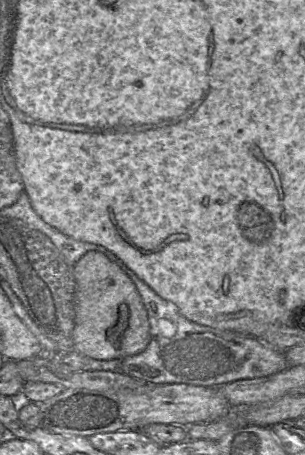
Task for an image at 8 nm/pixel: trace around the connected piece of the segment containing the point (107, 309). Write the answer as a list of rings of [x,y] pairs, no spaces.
[[[90,251],[74,265],[75,318],[72,350],[97,360],[122,360],[142,352],[149,341],[149,320],[129,276],[105,254]]]

